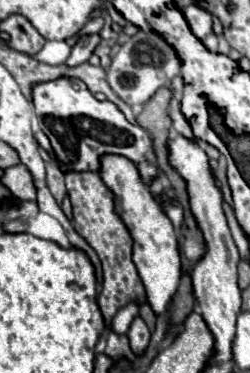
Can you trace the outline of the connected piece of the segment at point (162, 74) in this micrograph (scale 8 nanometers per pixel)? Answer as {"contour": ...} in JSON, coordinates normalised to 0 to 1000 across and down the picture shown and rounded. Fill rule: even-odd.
{"contour":[[[552,83],[528,94],[448,158],[432,185],[432,217],[456,249],[512,282],[576,282],[640,233],[672,228],[704,201],[720,201],[720,153],[704,137],[616,83]]]}

